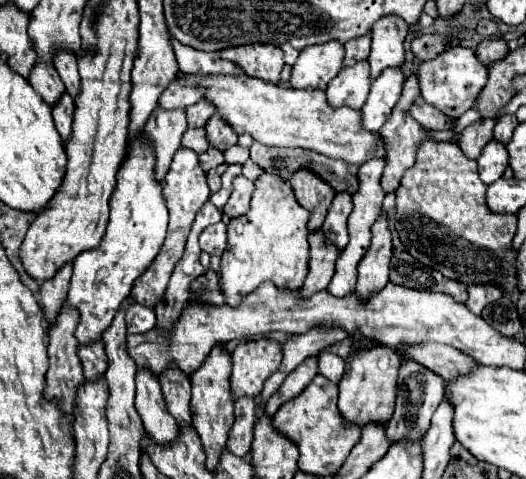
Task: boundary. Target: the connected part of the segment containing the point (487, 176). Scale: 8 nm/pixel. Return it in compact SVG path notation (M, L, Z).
M490 141L484 151L480 153L478 157L478 173L480 173L480 179L490 185L492 181L500 179L508 167L508 161L510 161L510 155L508 155L508 149L506 145L500 145L500 141Z

